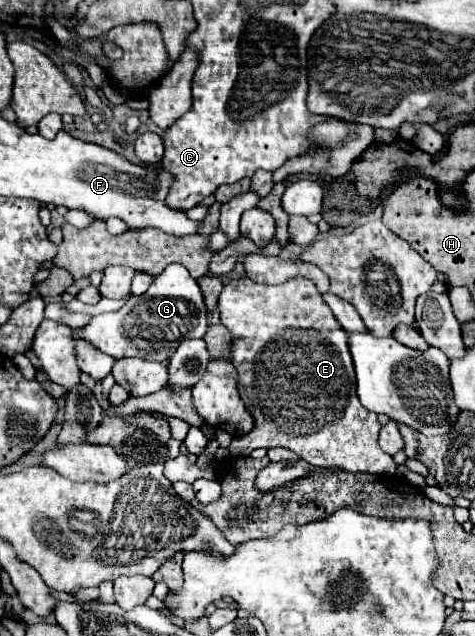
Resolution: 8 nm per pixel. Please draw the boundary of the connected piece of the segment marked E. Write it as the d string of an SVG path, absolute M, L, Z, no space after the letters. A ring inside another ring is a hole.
M248 277L232 279L218 297L218 311L222 325L232 333L230 361L238 369L238 387L250 399L248 409L256 423L248 435L230 443L232 455L250 455L258 447L286 447L314 467L338 467L342 471L370 471L378 475L396 473L396 463L378 445L380 423L376 413L358 401L346 331L336 325L330 307L308 279L294 277L282 285L262 285Z

